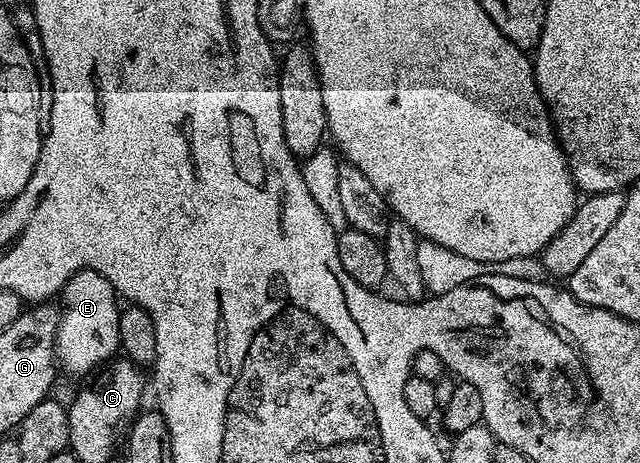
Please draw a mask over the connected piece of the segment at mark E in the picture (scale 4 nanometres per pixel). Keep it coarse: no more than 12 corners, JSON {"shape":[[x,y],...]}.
{"shape":[[100,273],[62,288],[54,358],[89,376],[119,354],[120,296]]}

